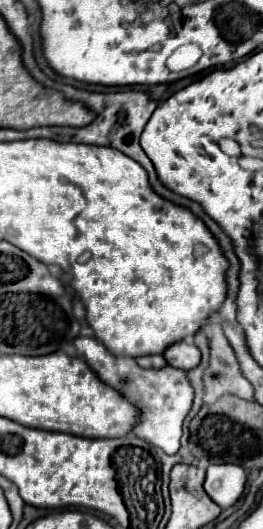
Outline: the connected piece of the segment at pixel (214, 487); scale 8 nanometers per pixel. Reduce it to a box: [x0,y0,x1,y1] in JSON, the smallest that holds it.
[205,465,247,509]

